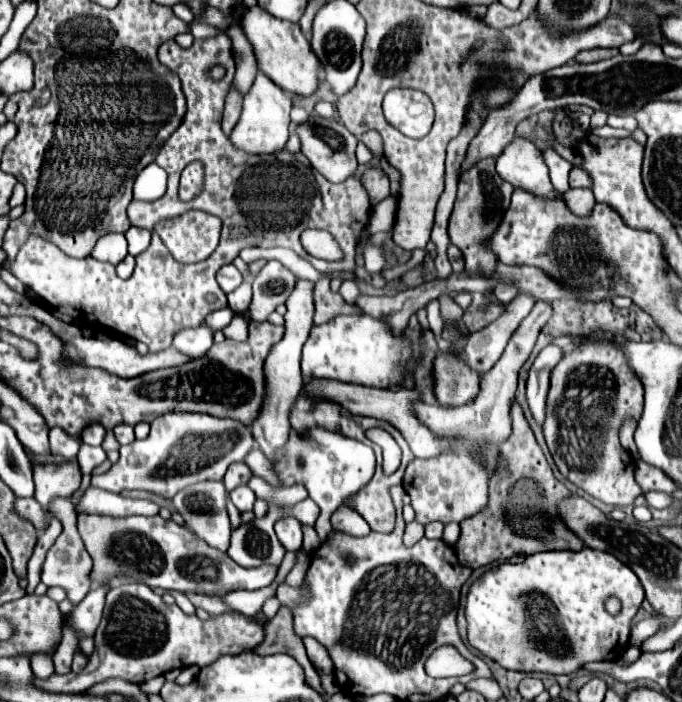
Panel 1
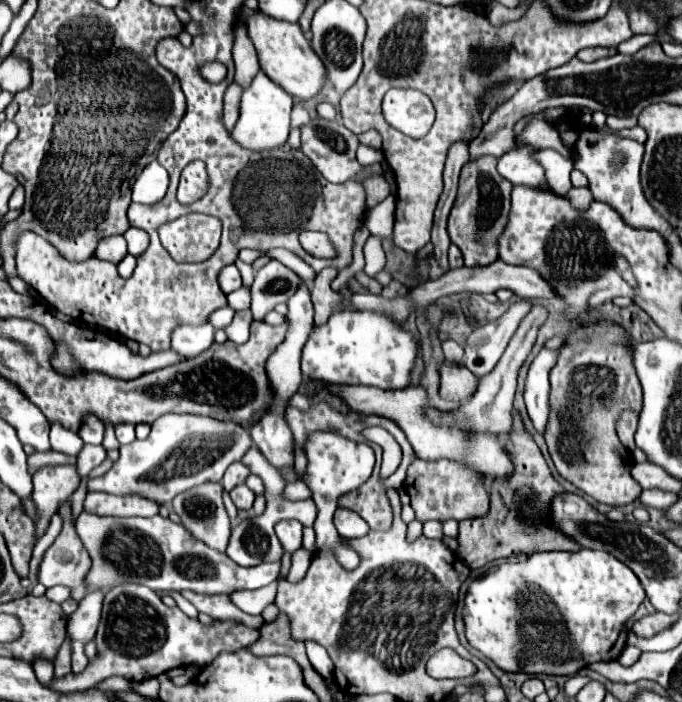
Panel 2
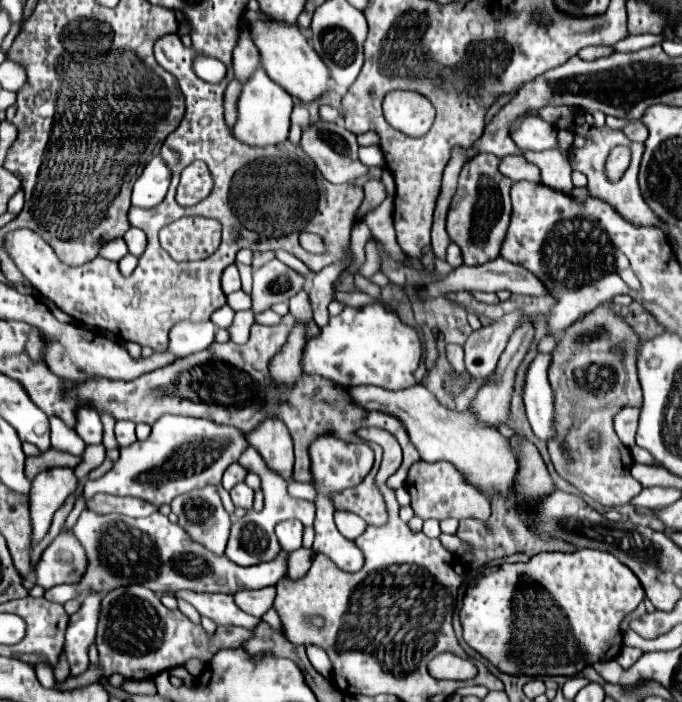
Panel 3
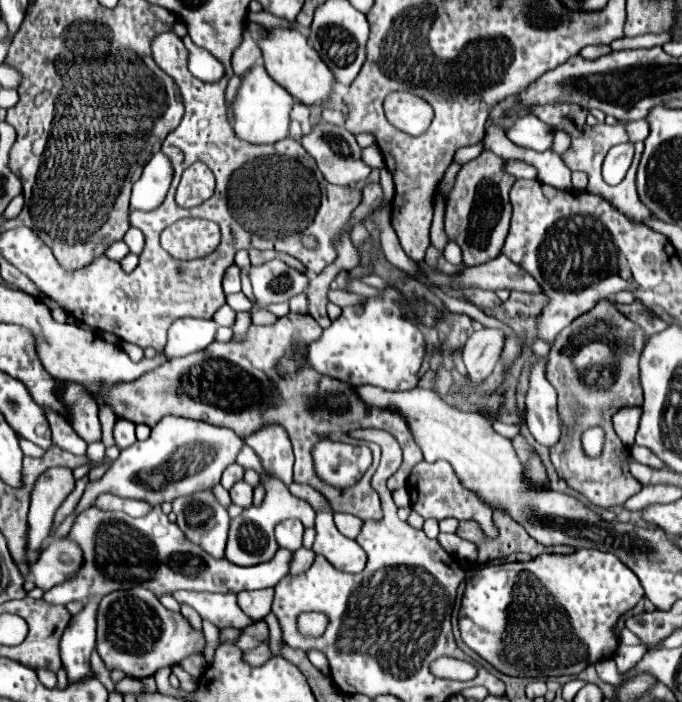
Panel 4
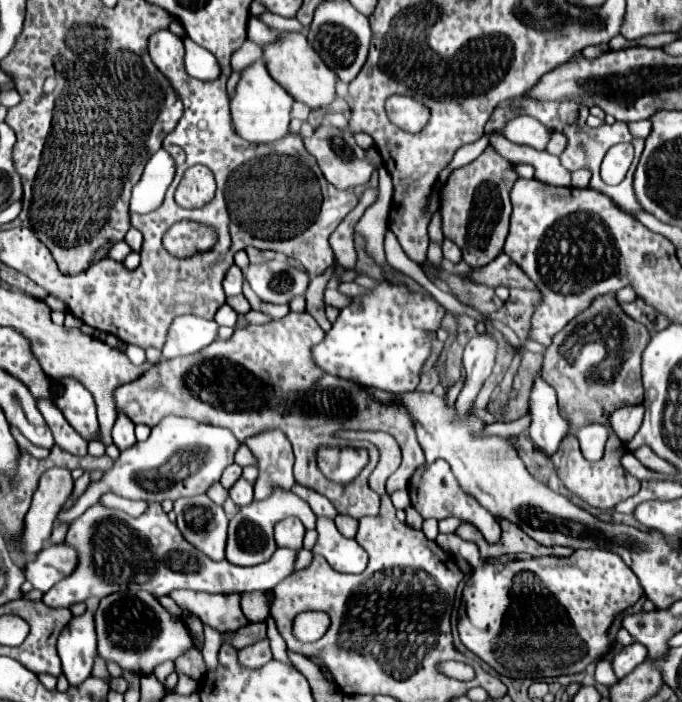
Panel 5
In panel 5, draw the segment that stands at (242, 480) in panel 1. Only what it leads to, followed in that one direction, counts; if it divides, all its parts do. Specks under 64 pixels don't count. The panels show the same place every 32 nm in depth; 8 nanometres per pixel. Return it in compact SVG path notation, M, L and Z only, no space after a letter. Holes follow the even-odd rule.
M230 464L230 466L224 470L220 484L222 484L226 490L230 490L232 484L234 484L240 476L242 476L242 466L238 466L238 464Z

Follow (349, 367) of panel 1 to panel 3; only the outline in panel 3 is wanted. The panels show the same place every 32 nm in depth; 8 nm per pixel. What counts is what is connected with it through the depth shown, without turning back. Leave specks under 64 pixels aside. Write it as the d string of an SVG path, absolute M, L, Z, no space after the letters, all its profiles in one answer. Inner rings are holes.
M390 306L344 308L320 328L318 336L306 342L302 370L338 384L372 384L384 390L404 390L414 386L414 370L420 356L420 334L406 326Z

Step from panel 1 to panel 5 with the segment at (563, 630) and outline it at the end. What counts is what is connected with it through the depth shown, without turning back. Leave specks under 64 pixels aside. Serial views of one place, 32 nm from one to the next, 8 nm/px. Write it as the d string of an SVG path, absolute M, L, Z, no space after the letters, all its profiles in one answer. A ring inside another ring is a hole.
M438 534L436 542L446 552L454 552L456 558L464 558L472 566L472 574L466 580L458 610L460 640L468 650L480 656L502 676L536 680L582 672L590 662L612 652L614 642L610 640L608 630L614 618L626 608L634 606L644 594L636 574L614 552L576 550L566 558L540 556L512 562L484 562L480 560L476 544L466 542L456 534Z

